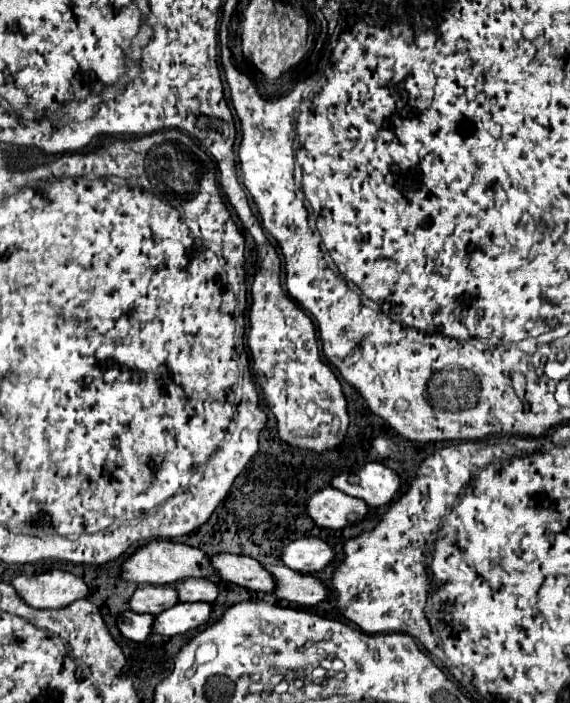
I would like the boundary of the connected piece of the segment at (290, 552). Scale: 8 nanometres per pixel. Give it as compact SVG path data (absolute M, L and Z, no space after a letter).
M306 536L306 538L294 540L282 550L284 564L292 570L306 572L306 574L324 570L330 562L336 560L336 556L338 556L338 552L334 550L334 546L330 546L328 542L324 542L316 536Z

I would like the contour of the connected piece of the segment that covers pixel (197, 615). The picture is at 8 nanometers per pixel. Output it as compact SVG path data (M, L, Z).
M178 602L176 606L164 610L156 616L152 626L154 634L176 636L206 626L212 616L212 606L208 602Z

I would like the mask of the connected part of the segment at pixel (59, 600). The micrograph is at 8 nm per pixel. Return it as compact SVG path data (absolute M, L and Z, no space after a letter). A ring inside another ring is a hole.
M50 570L40 576L16 576L12 580L18 596L32 608L64 608L88 596L88 586L80 576L64 570Z

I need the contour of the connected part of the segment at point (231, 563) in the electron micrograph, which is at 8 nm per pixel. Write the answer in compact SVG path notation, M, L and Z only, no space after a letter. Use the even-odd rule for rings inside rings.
M216 554L212 556L212 566L216 568L222 580L228 580L258 592L274 592L276 582L272 582L272 574L268 574L266 568L250 556Z

